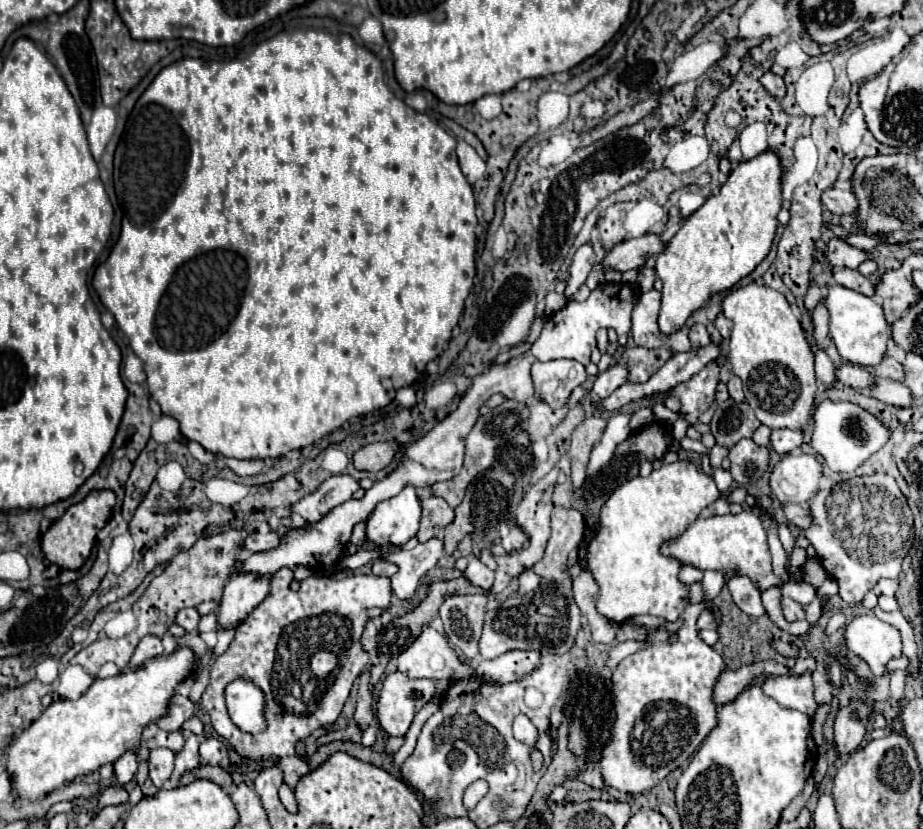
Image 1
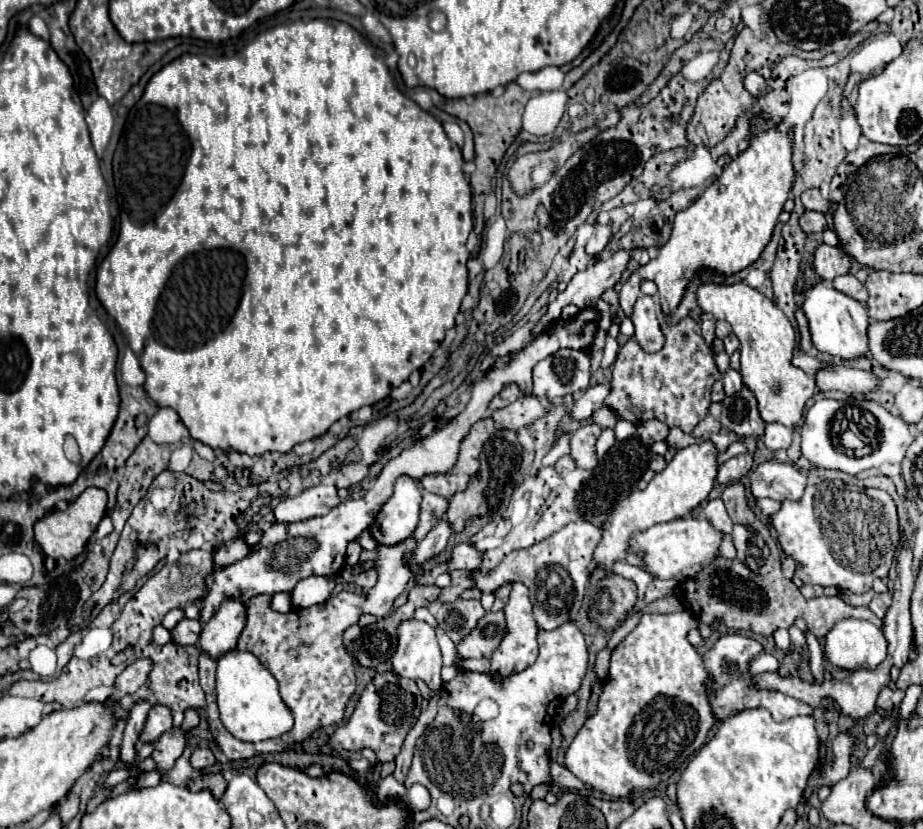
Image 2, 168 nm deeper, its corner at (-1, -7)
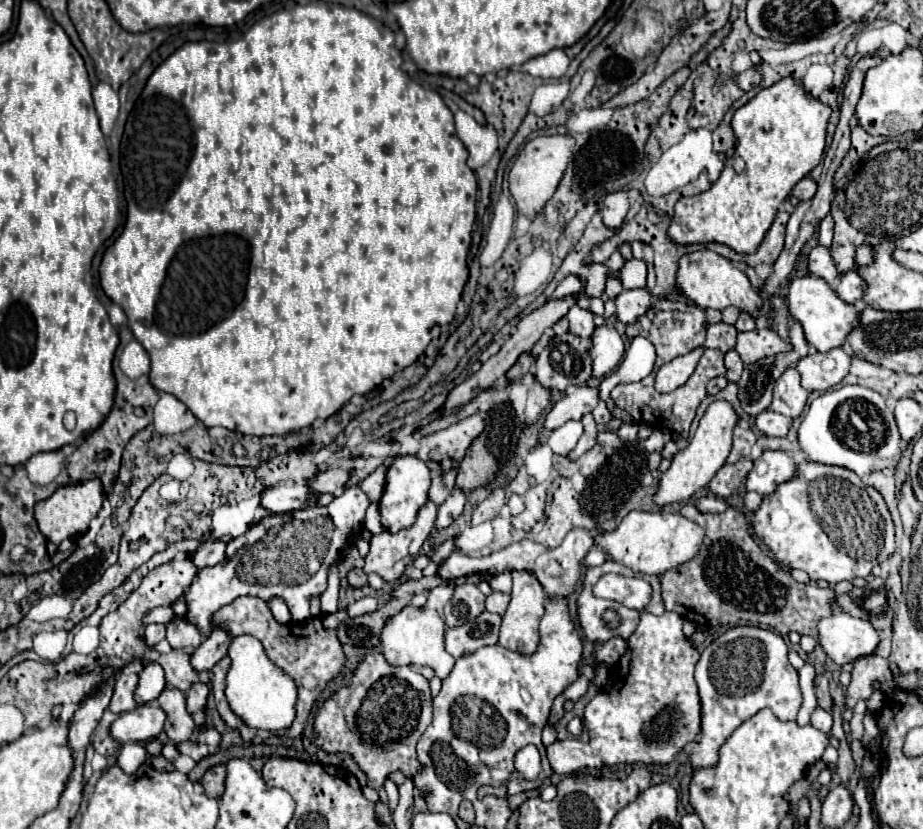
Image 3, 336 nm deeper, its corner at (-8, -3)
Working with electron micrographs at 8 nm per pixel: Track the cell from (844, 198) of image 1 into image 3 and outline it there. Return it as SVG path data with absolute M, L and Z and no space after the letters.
M810 176L802 178L802 180L794 186L794 190L792 190L792 196L796 196L798 200L810 200L814 194L816 194L816 182L814 182Z

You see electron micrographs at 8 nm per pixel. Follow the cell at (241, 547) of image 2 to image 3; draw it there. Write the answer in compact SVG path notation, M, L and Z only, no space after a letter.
M204 540L200 546L190 554L190 560L194 562L196 568L204 566L214 566L226 558L226 544L224 542L210 542Z

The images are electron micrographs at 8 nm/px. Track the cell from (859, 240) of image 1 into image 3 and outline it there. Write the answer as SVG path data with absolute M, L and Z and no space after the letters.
M828 214L828 216L824 216L822 220L820 220L820 224L818 224L818 244L820 246L830 246L830 240L832 240L832 230L834 230L834 220L832 220L832 216Z

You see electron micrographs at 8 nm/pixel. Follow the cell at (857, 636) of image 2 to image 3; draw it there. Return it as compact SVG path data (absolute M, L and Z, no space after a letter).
M834 612L818 620L818 646L838 666L854 662L860 656L874 654L878 632L868 620L854 618L846 612Z

